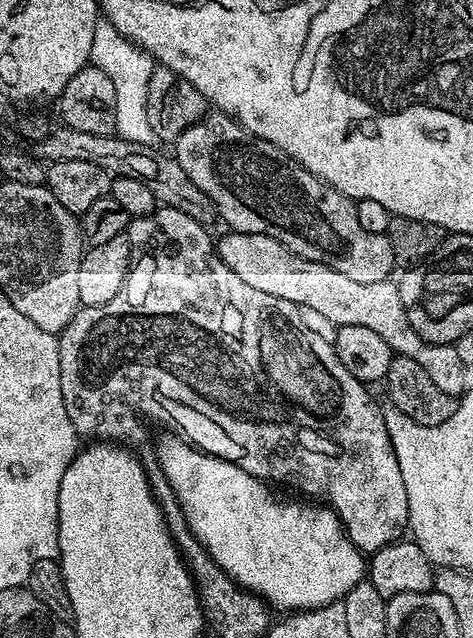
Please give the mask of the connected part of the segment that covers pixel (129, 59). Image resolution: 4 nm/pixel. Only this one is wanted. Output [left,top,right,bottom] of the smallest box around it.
[90,20,157,146]

